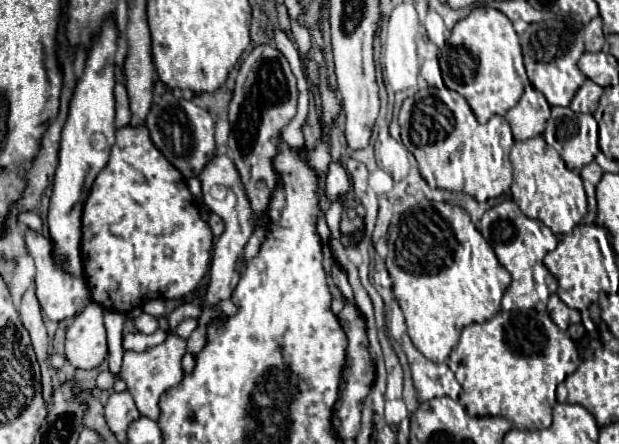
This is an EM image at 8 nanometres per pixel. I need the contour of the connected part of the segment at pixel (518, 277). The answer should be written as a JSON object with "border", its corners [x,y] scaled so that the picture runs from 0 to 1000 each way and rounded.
{"border":[[[811,453],[782,480],[782,489],[775,493],[775,525],[795,552],[805,588],[827,619],[827,637],[809,676],[809,696],[882,700],[885,673],[893,660],[889,646],[897,646],[897,658],[901,646],[900,631],[877,592],[882,570],[889,561],[898,561],[901,547],[892,520],[879,502],[843,484],[830,453]]]}

